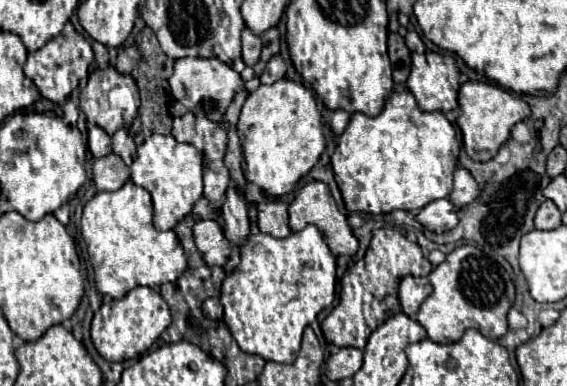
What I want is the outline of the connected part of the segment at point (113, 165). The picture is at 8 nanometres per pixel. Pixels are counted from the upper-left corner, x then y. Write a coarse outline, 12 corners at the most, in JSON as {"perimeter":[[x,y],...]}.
{"perimeter":[[109,154],[93,164],[97,190],[119,190],[129,180],[129,168]]}

